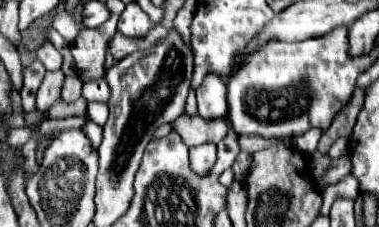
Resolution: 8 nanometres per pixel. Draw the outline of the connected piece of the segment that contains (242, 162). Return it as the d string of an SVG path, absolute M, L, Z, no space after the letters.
M240 153L240 155L236 157L236 161L234 161L234 165L232 165L232 171L234 171L234 179L236 179L236 181L244 183L244 179L248 177L248 167L250 167L250 163L252 163L252 155L248 155L248 153Z

